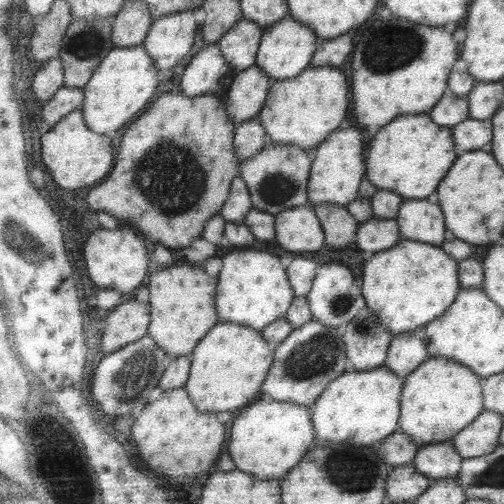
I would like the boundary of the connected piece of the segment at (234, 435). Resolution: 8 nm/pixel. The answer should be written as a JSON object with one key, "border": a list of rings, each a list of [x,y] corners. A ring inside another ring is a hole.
{"border":[[[260,397],[260,402],[248,406],[234,420],[228,442],[228,454],[232,456],[236,468],[259,478],[258,480],[282,480],[316,443],[310,416],[311,407]]]}

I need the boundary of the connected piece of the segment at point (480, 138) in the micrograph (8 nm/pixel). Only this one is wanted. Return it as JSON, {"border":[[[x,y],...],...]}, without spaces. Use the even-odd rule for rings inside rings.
{"border":[[[466,119],[450,128],[457,156],[466,152],[485,150],[493,137],[491,119]]]}

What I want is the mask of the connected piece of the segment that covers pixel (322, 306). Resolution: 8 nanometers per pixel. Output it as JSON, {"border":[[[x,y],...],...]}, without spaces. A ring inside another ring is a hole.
{"border":[[[330,262],[328,264],[321,263],[315,274],[310,292],[305,297],[314,321],[340,330],[367,306],[359,280],[354,278],[354,274],[348,267],[334,264],[334,262],[332,264]]]}

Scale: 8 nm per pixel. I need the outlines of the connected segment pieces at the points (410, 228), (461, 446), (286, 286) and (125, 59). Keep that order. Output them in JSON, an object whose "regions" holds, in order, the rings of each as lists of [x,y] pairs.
{"regions":[[[[427,198],[404,200],[395,221],[406,240],[440,246],[448,233],[441,206]]],[[[483,411],[450,440],[463,459],[490,454],[499,445],[502,415]]],[[[268,251],[231,252],[223,258],[215,294],[217,322],[231,322],[261,331],[271,322],[284,318],[295,297],[280,257]]],[[[142,46],[115,47],[98,65],[98,68],[91,74],[90,80],[83,86],[83,105],[80,110],[83,112],[86,126],[95,133],[106,135],[120,128],[126,122],[135,120],[147,106],[146,102],[153,101],[156,97],[154,92],[160,84],[164,74],[159,72],[155,60]]]]}

